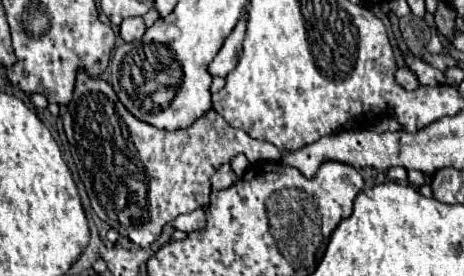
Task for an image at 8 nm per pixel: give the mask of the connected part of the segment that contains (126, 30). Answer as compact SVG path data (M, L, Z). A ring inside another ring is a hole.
M140 16L128 18L120 24L120 36L124 38L124 42L138 40L140 36L144 36L144 32L146 32L146 24L144 24L144 18L140 18Z

